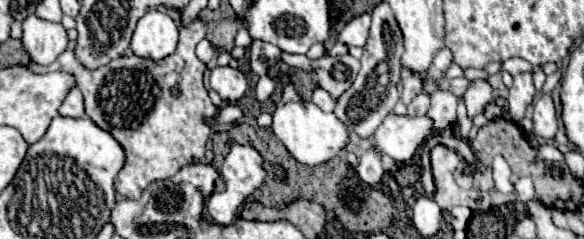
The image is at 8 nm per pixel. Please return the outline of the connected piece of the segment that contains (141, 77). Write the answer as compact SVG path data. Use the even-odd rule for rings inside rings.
M194 21L186 27L180 25L178 31L180 41L176 51L160 61L130 55L118 57L96 71L88 71L76 61L74 53L66 49L48 67L28 65L36 73L68 71L76 79L76 87L84 95L86 115L98 127L108 129L126 151L126 165L114 183L116 191L126 199L138 199L152 181L168 179L188 163L202 161L212 131L212 123L206 123L208 119L214 119L214 123L236 123L244 117L242 109L232 105L226 105L220 115L204 89L202 75L206 65L196 57L194 49L196 43L204 39L206 27L200 21ZM174 85L180 87L180 97L172 97L170 89Z

